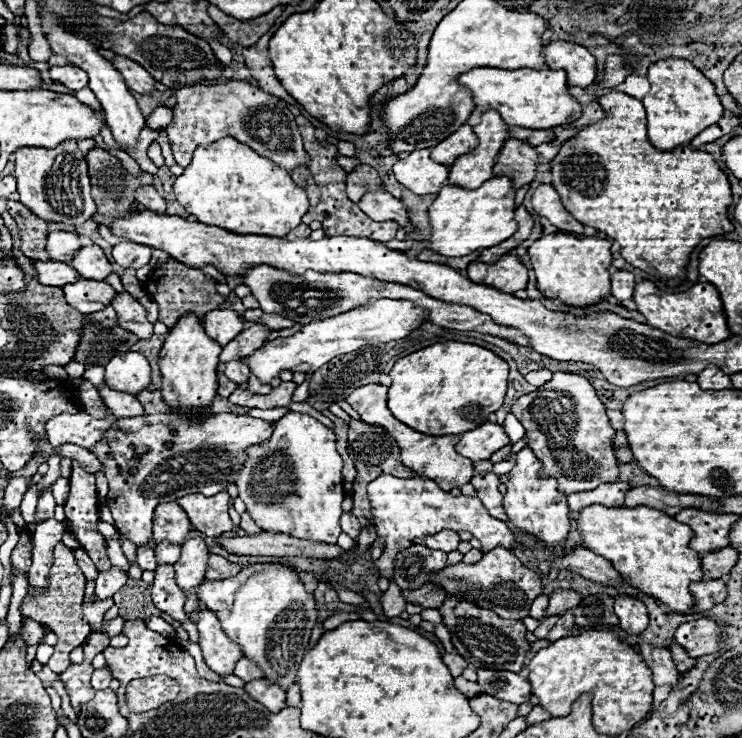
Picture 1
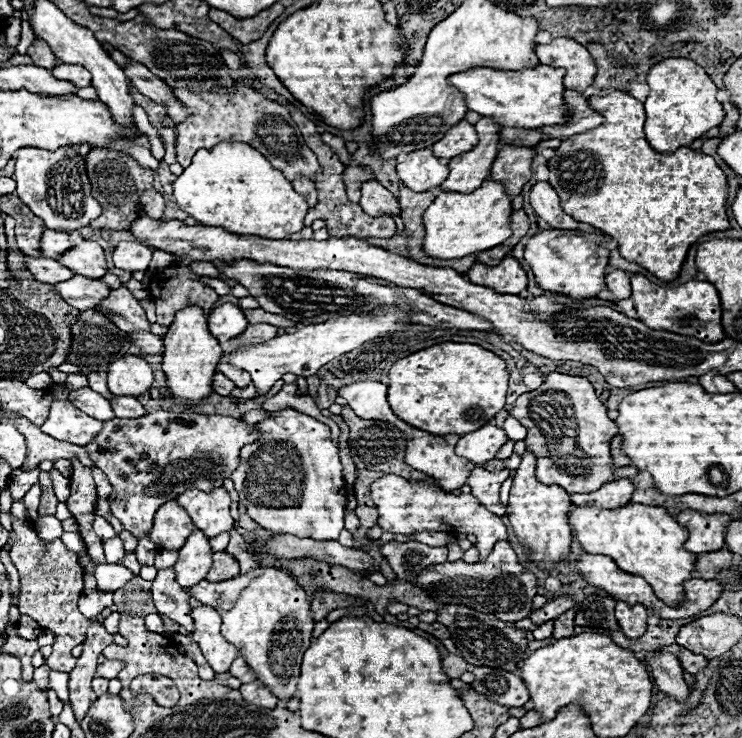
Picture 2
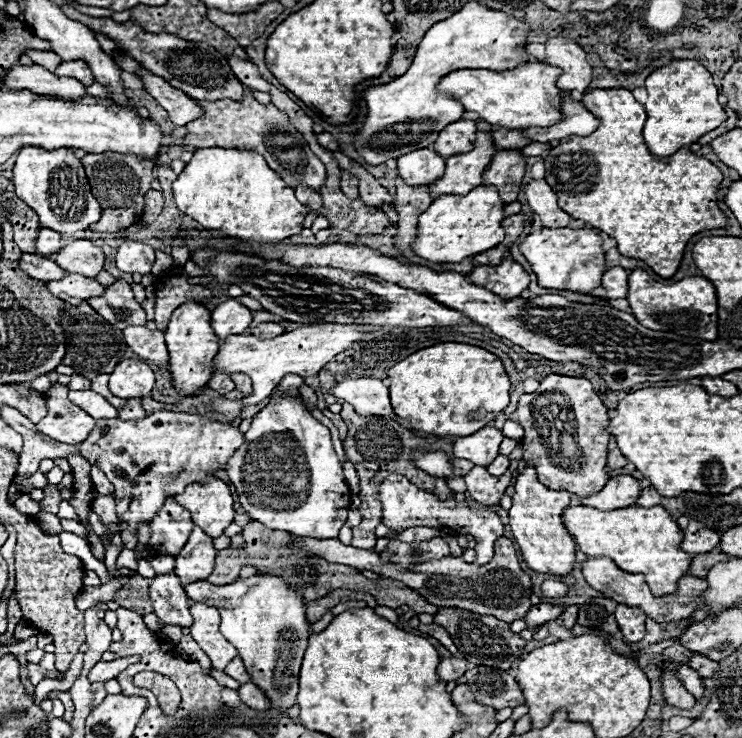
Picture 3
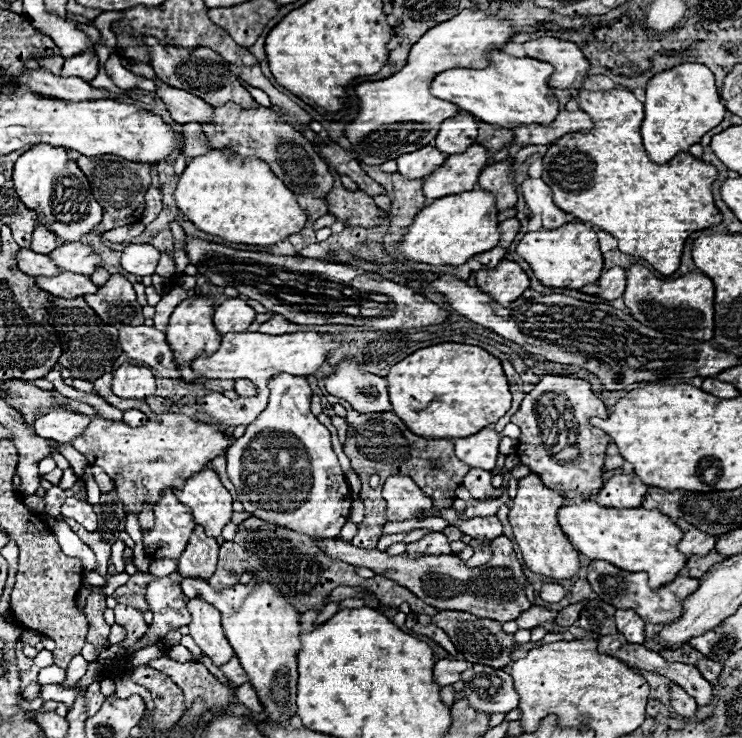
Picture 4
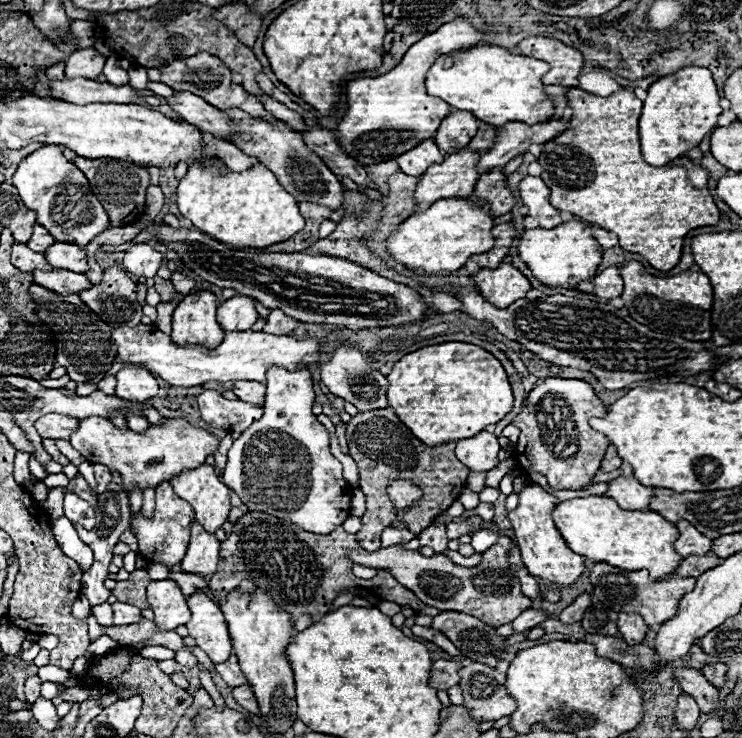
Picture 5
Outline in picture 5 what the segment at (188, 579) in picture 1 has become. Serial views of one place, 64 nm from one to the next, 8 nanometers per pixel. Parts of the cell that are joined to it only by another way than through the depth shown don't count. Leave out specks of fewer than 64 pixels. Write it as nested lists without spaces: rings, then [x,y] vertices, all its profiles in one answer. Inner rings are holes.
[[[192,522],[192,536],[190,536],[188,552],[180,566],[184,572],[210,576],[216,570],[218,550],[220,550],[220,542],[216,540],[216,536],[206,532],[198,522]]]

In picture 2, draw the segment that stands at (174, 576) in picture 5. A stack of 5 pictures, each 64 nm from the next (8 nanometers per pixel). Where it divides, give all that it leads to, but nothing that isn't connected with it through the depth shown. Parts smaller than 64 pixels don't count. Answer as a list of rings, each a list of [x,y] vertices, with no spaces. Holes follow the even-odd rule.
[[[256,568],[226,582],[202,580],[190,588],[190,594],[200,604],[218,610],[222,616],[222,636],[238,648],[256,678],[274,692],[280,704],[288,702],[296,694],[300,662],[310,646],[314,626],[306,592],[284,570]]]

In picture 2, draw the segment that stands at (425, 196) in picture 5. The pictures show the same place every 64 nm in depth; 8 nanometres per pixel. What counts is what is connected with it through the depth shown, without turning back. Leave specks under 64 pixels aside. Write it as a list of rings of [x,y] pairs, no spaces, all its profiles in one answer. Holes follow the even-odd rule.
[[[482,118],[476,124],[478,132],[478,146],[474,150],[460,154],[448,162],[450,174],[448,178],[440,184],[440,190],[450,190],[450,192],[472,192],[476,190],[490,172],[490,166],[498,154],[498,144],[500,144],[500,124],[496,124],[490,118]]]

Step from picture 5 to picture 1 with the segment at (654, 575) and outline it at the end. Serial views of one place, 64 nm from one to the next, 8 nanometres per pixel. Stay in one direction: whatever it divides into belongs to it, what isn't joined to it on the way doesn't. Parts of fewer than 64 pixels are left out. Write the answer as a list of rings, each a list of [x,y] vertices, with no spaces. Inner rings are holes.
[[[600,504],[582,508],[576,524],[584,546],[590,552],[610,560],[612,566],[634,586],[642,588],[674,612],[692,610],[694,598],[688,586],[690,582],[702,580],[702,570],[698,552],[688,548],[694,532],[686,524],[680,524],[662,510],[648,506],[606,508]]]

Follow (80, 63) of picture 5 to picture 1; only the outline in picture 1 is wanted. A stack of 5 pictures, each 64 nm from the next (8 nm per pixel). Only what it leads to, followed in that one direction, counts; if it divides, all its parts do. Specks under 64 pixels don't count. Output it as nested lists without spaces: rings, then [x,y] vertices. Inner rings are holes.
[[[52,66],[50,68],[50,78],[54,82],[64,84],[66,88],[78,92],[84,86],[88,86],[88,74],[76,66]]]

